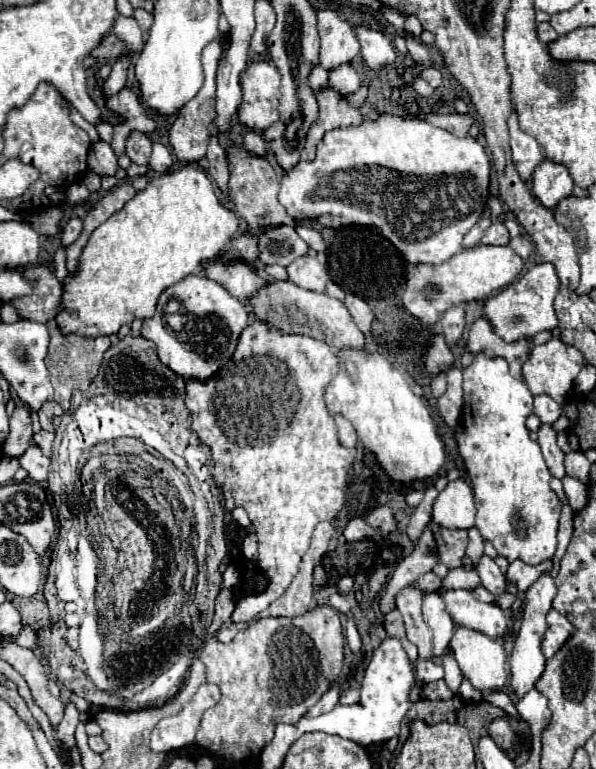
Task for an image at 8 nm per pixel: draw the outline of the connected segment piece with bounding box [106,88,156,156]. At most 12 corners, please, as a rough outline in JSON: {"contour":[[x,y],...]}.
{"contour":[[124,88],[106,106],[122,116],[110,144],[116,156],[126,152],[126,136],[138,130],[150,136],[156,120],[140,94]]}

